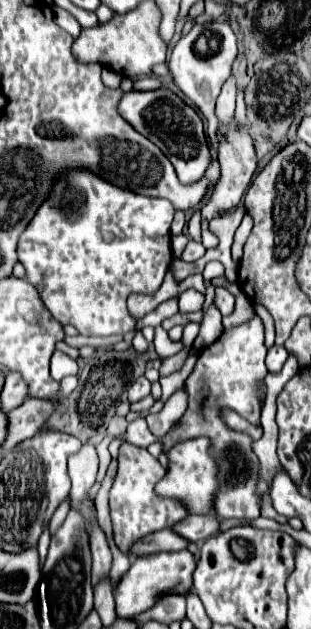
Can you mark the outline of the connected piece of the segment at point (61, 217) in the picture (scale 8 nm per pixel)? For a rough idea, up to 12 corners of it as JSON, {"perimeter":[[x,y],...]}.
{"perimeter":[[87,167],[19,237],[59,323],[125,335],[173,261],[169,201]]}

